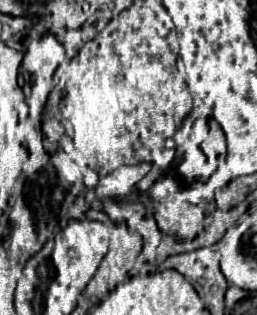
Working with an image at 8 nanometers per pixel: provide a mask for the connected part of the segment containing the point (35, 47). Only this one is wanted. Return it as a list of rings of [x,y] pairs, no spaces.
[[[49,34],[49,36],[33,40],[27,46],[23,64],[25,64],[25,70],[29,74],[33,70],[35,74],[51,76],[63,60],[65,60],[65,48],[63,48],[63,44],[57,40],[57,36]]]

